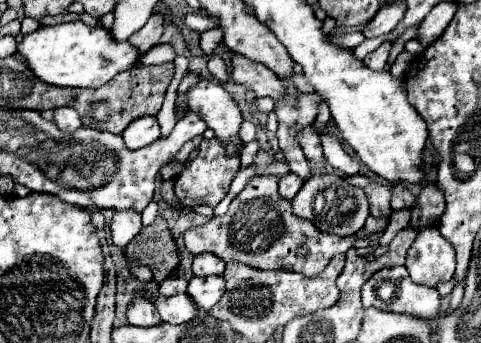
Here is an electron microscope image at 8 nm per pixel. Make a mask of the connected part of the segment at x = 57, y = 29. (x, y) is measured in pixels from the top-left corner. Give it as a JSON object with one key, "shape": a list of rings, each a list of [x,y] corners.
{"shape":[[[64,22],[56,26],[40,26],[18,44],[18,54],[24,58],[32,74],[50,86],[100,88],[118,72],[136,66],[140,52],[128,42],[116,42],[102,26],[90,28],[84,22]]]}

